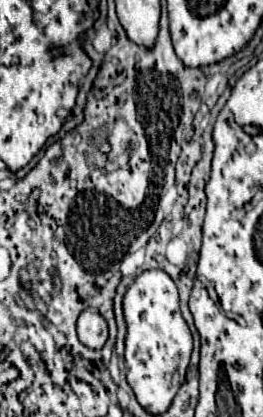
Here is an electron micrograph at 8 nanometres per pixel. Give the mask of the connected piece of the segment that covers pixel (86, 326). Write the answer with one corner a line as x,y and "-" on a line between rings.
89,308
83,310
77,320
77,336
91,350
103,348
107,342
107,336
109,336
105,318
95,310
89,310

